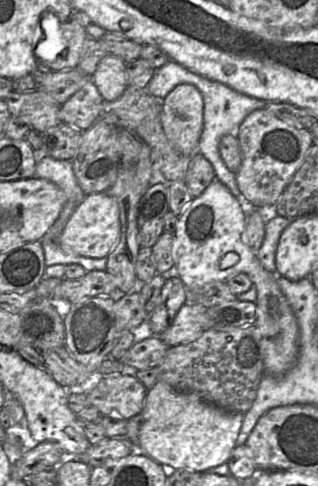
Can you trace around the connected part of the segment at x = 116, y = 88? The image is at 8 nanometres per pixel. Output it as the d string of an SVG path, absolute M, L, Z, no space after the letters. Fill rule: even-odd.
M107 54L98 63L92 80L104 101L114 101L128 87L126 63L118 56Z

